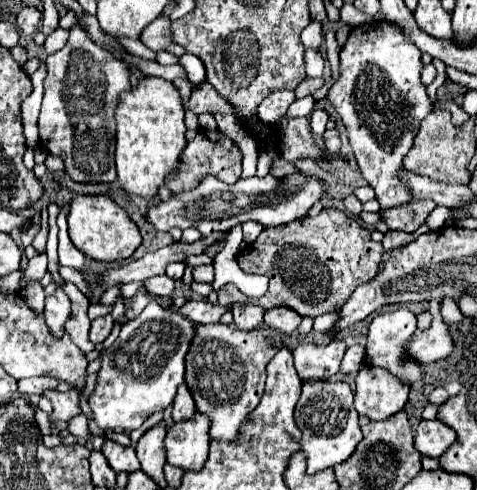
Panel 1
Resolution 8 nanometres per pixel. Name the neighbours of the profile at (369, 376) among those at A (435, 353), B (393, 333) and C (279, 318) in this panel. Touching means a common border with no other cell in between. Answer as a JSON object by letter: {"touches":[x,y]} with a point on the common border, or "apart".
{"A":"apart","B":{"touches":[389,373]},"C":"apart"}

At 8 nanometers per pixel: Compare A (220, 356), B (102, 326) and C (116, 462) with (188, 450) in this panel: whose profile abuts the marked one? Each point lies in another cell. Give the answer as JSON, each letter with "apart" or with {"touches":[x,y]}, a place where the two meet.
{"A":{"touches":[210,421]},"B":"apart","C":"apart"}

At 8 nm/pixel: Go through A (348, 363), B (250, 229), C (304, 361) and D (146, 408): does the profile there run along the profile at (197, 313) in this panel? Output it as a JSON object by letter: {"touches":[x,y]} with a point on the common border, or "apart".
{"A":"apart","B":"apart","C":"apart","D":{"touches":[186,317]}}

